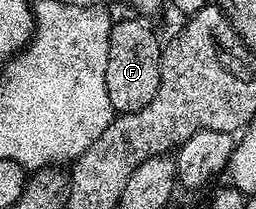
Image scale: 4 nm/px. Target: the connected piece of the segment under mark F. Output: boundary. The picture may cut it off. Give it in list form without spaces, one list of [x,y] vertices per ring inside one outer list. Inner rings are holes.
[[[123,18],[114,23],[109,36],[109,60],[105,68],[105,88],[109,88],[109,104],[119,114],[141,112],[153,96],[157,96],[157,84],[161,84],[159,52],[161,41],[146,26],[144,19]]]

